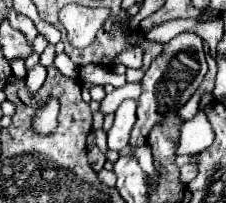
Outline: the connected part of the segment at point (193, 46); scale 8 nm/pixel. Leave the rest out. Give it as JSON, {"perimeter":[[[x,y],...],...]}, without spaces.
{"perimeter":[[[185,32],[175,36],[171,42],[167,42],[163,54],[151,62],[149,70],[141,80],[143,92],[137,100],[137,124],[135,130],[131,132],[129,144],[145,144],[151,126],[169,112],[177,112],[199,88],[205,74],[207,74],[207,62],[203,54],[203,40],[197,34]]]}

